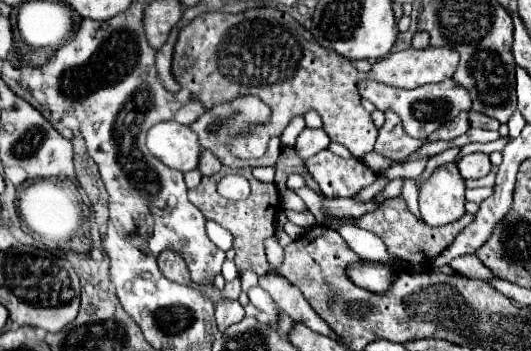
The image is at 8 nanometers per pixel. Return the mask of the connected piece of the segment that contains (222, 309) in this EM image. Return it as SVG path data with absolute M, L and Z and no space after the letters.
M226 299L218 301L218 305L216 305L216 323L218 323L220 331L234 325L242 317L244 317L244 307L240 305L240 301L226 301Z

